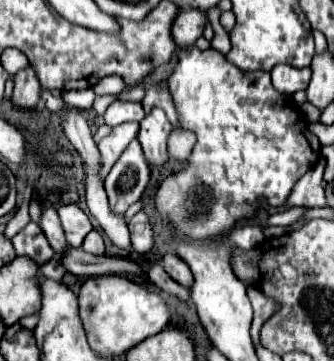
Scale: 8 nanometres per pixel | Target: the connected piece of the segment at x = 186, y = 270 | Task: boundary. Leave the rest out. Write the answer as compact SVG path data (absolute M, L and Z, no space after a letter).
M168 253L168 255L162 259L162 267L164 267L166 273L168 273L172 279L176 279L180 285L184 285L184 287L188 287L188 289L192 287L194 275L192 275L188 263L186 263L184 259L180 259L176 253Z

